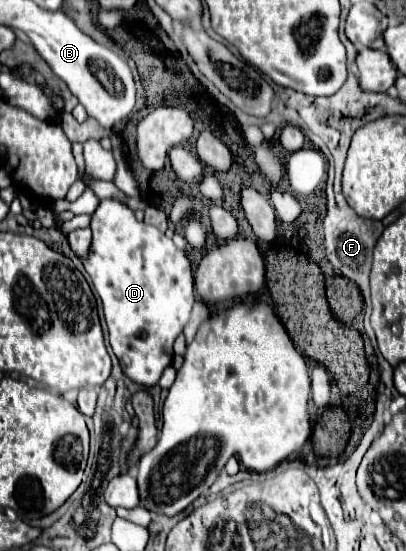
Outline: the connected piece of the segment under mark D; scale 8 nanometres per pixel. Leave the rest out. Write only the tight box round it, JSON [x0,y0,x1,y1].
[81,199,195,387]

